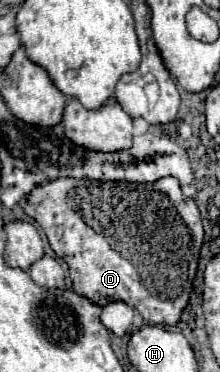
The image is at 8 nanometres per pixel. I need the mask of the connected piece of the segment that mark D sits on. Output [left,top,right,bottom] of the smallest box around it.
[24,178,204,326]

